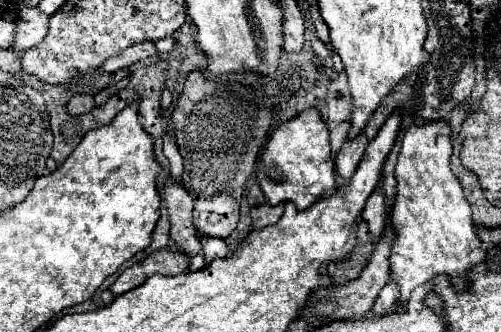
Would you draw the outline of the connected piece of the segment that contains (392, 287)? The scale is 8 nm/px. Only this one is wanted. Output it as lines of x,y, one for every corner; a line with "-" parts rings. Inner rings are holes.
387,283
381,293
377,295
377,301
373,305
373,313
375,315
383,315
383,313
389,313
395,305
395,301
399,299
399,287
397,283

